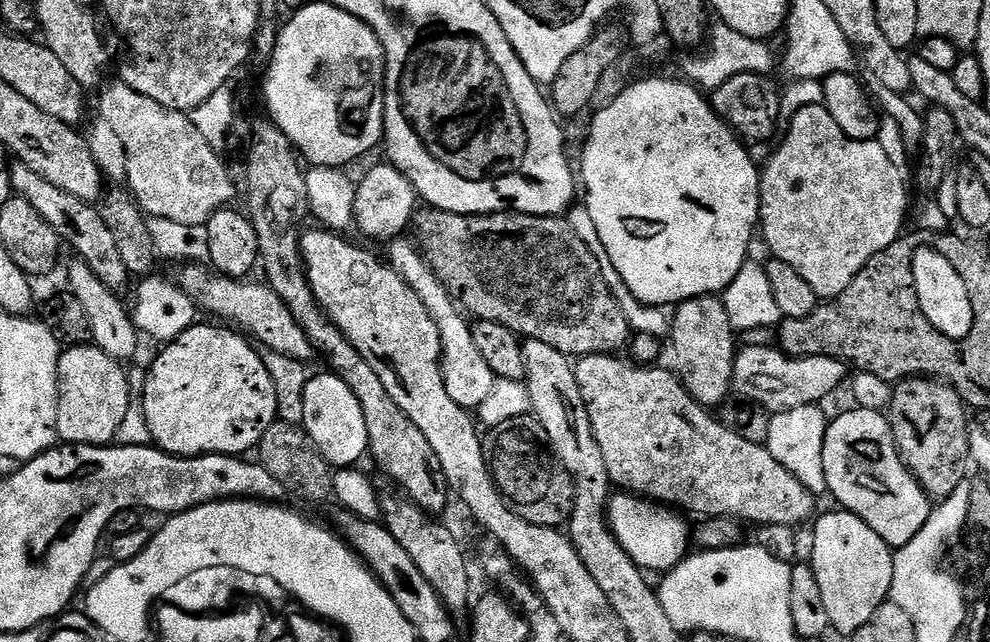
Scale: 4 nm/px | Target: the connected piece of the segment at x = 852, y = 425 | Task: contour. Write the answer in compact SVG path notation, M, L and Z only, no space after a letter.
M853 407L852 412L844 412L837 420L833 419L826 430L826 438L822 446L822 462L826 470L826 482L828 483L828 492L837 500L839 507L845 512L852 512L874 534L882 538L889 548L895 550L906 546L922 526L926 526L926 518L930 518L934 507L933 501L924 492L921 486L914 478L914 474L908 471L904 465L904 460L900 452L896 449L896 439L892 433L892 426L889 417L884 412L875 412L865 408Z

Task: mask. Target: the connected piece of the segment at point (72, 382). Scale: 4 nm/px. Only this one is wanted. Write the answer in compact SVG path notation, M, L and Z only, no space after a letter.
M93 344L67 347L59 360L59 406L57 437L67 444L95 444L106 446L116 439L118 427L129 410L129 382L125 367L110 358L105 351Z

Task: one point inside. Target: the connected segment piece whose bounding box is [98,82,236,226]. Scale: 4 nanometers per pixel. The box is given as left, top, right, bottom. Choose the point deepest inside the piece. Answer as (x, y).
(173, 173)

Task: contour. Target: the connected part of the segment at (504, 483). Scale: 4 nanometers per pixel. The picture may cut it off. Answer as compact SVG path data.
M531 415L510 418L510 422L502 422L497 428L491 429L484 440L484 461L488 464L488 471L492 473L492 480L504 501L512 511L526 518L526 522L534 526L560 528L572 519L576 486L572 483L572 476L566 466L562 466L560 459L552 453L546 430L542 430L542 426Z

